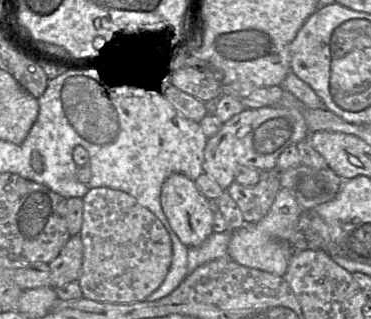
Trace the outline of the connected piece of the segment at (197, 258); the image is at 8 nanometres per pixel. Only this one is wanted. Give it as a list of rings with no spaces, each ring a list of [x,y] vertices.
[[[229,229],[223,233],[213,232],[201,245],[189,247],[188,274],[207,262],[228,257],[228,245],[232,232]]]

